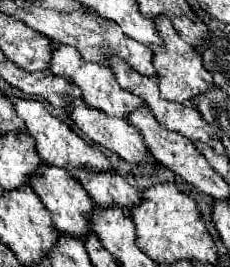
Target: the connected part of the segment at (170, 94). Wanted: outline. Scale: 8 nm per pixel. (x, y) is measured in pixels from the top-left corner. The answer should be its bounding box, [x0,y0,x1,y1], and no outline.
[149,16,213,104]

